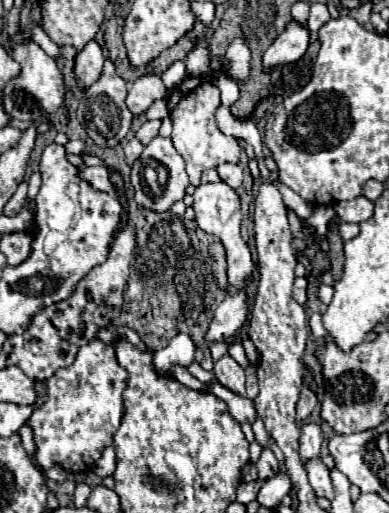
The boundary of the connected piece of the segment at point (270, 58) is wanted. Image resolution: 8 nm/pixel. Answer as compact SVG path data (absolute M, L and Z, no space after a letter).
M290 23L284 33L276 37L276 41L264 53L264 71L270 73L276 67L298 61L308 49L308 29L298 23Z

